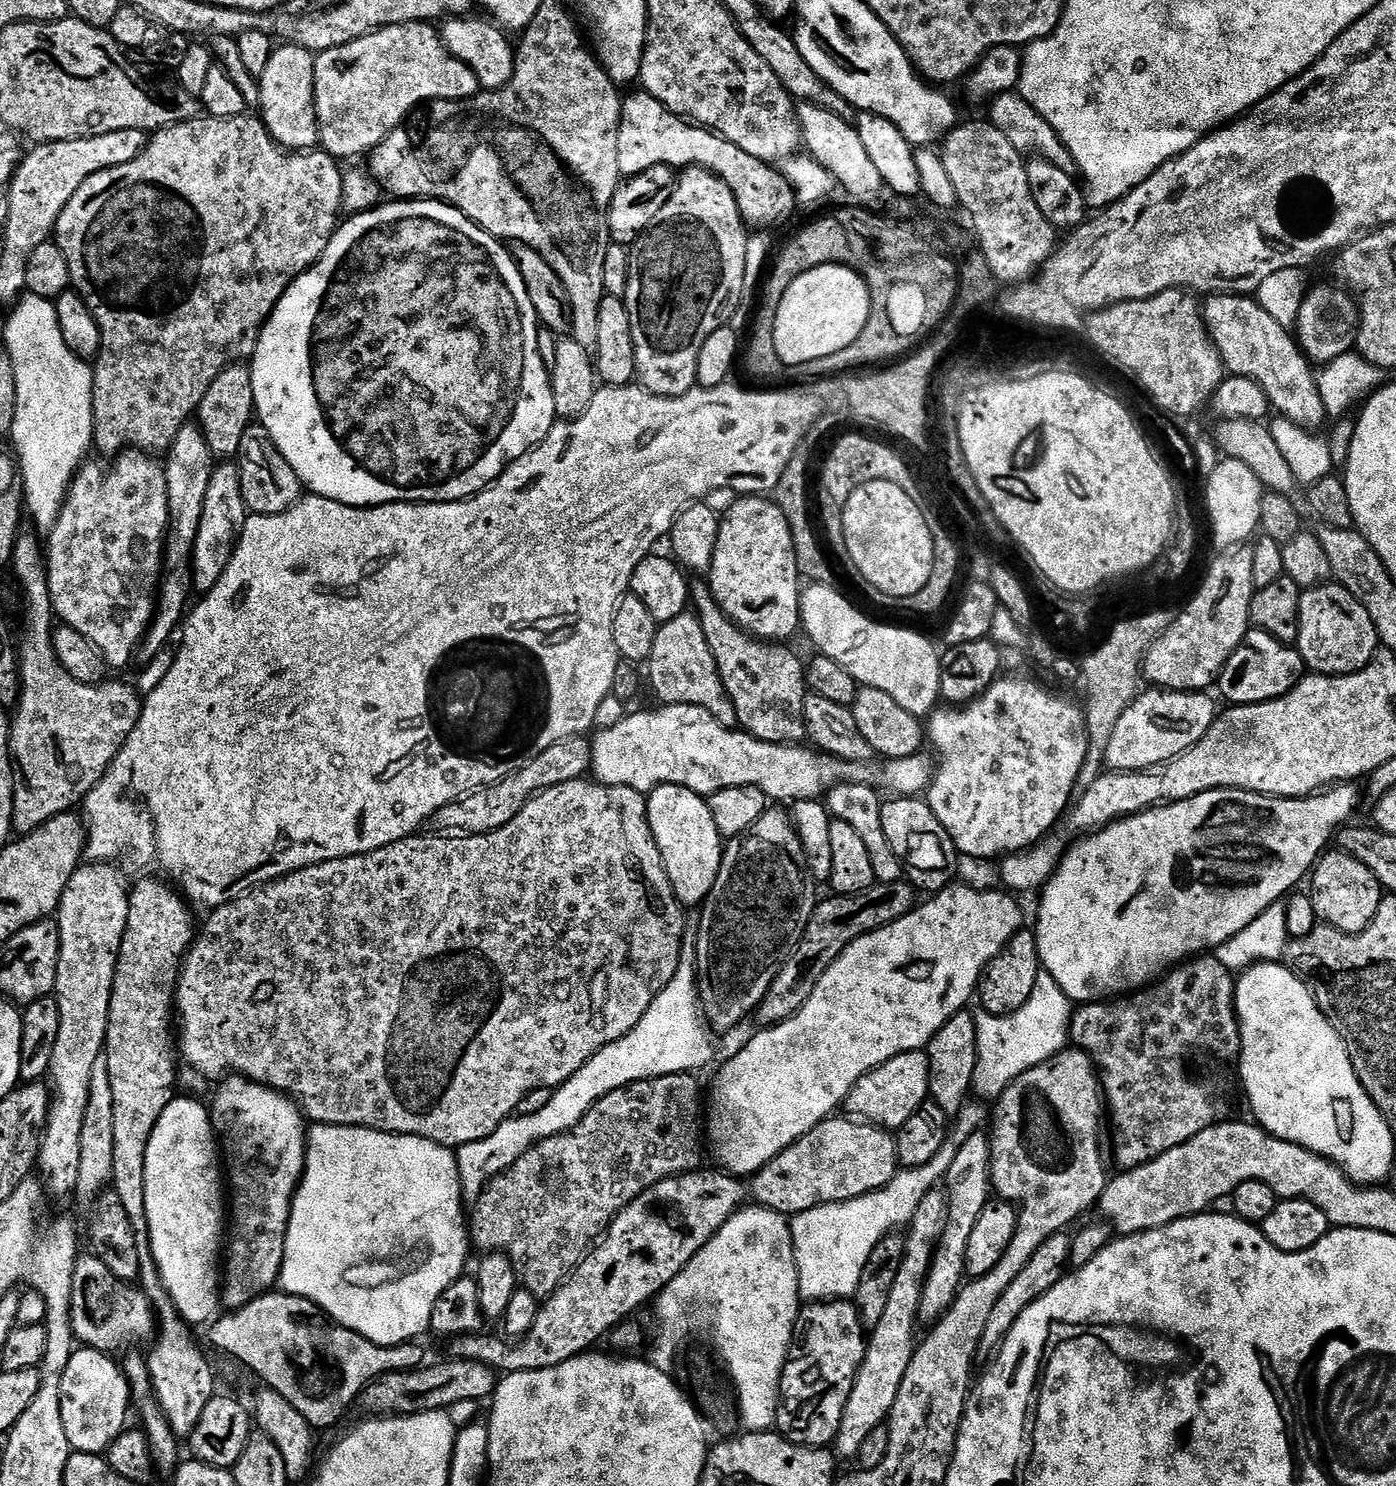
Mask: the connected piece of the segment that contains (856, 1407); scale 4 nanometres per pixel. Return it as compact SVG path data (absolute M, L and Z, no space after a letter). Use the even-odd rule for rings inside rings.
M940 1188L933 1189L915 1211L914 1218L908 1225L904 1243L904 1256L899 1266L898 1275L894 1278L894 1286L890 1289L890 1299L886 1302L886 1310L878 1321L878 1326L870 1329L866 1340L864 1360L852 1384L850 1398L846 1398L846 1410L842 1410L842 1422L836 1431L834 1452L837 1457L854 1458L866 1442L866 1438L875 1428L881 1427L892 1412L894 1398L898 1398L898 1386L902 1386L902 1378L906 1378L906 1366L910 1366L910 1358L916 1353L918 1335L916 1324L920 1320L920 1303L923 1300L925 1278L929 1267L933 1264L933 1254L942 1230L945 1229L948 1213L947 1193Z

